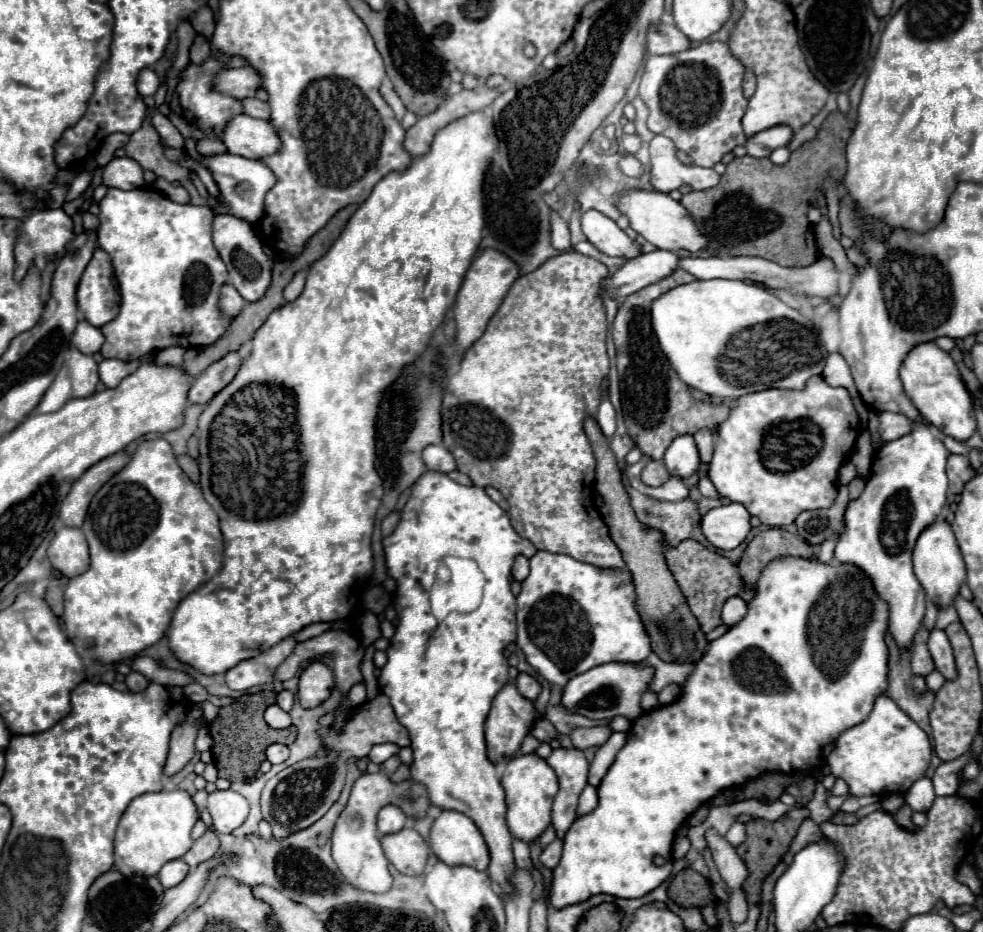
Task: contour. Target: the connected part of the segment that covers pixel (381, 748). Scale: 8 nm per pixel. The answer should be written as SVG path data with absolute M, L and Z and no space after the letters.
M378 744L370 752L370 760L388 760L390 756L398 754L398 750L400 748L396 744Z

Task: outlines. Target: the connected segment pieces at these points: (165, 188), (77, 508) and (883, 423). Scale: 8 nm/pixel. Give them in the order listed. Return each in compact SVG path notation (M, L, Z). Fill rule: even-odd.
M160 178L158 180L158 188L170 198L170 200L174 200L174 202L180 202L180 204L190 204L190 194L186 192L186 188L174 188L172 184L168 184L164 178Z
M116 452L100 462L96 462L94 466L90 466L74 484L72 490L68 492L68 498L64 498L62 506L60 506L60 514L58 518L62 520L64 526L72 526L72 528L80 528L88 510L88 504L92 500L92 496L100 490L100 486L118 470L122 470L128 464L130 456L126 452Z
M894 412L878 414L878 434L884 442L896 440L896 438L908 434L910 428L912 428L912 422L902 414L894 414Z

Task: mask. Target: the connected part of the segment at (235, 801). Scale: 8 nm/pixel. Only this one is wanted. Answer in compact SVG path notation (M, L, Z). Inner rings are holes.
M216 790L216 792L212 792L208 796L208 806L206 808L212 814L212 820L214 820L212 826L214 826L216 832L226 832L228 834L228 832L236 830L248 818L248 802L242 794L238 794L234 790Z

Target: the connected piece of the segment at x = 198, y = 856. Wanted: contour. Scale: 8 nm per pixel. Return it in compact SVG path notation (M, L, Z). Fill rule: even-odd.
M206 830L206 834L204 834L202 838L194 840L192 848L186 852L186 856L182 856L182 860L184 860L190 868L196 868L200 862L206 862L206 860L214 858L216 852L218 852L218 846L220 846L220 844L218 844L216 834L210 832L210 830Z

